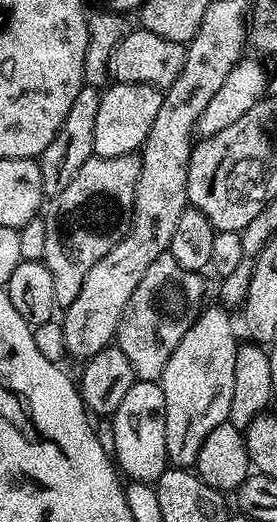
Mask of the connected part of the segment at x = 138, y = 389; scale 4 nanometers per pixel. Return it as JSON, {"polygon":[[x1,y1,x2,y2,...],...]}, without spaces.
{"polygon":[[136,381,133,382,130,389,127,390,127,395,123,398,123,401,119,402,118,409,111,415,111,421,113,421,113,447,111,443,111,451,115,456,116,466,119,468,120,474,124,476,126,480,134,483,147,483,150,485,156,484,158,477,167,469,167,449,164,447,164,425,165,425,165,398,163,397,163,389,160,382,157,381]]}

